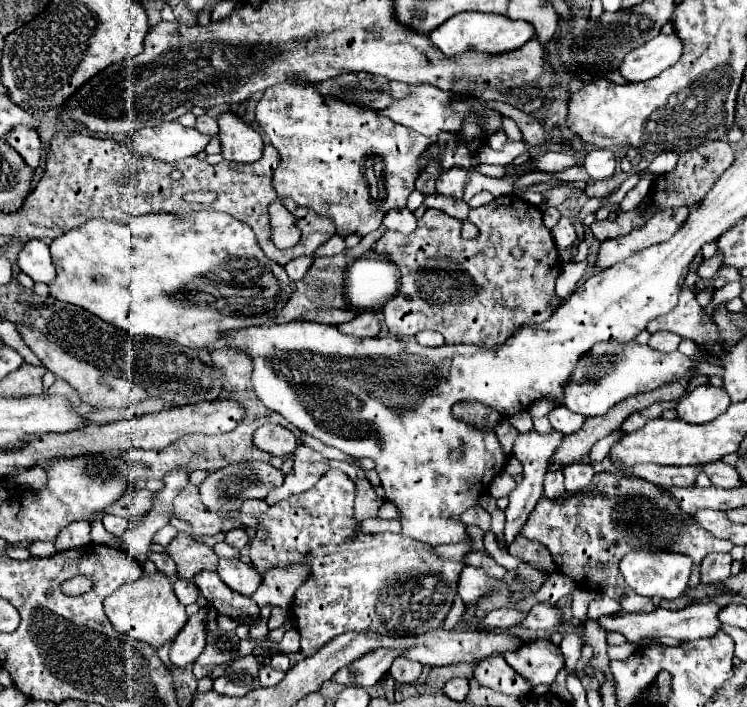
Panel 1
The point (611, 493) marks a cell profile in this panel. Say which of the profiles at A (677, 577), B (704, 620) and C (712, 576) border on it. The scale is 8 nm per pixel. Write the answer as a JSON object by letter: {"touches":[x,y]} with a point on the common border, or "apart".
{"A":{"touches":[652,550]},"B":{"touches":[639,611]},"C":{"touches":[704,558]}}

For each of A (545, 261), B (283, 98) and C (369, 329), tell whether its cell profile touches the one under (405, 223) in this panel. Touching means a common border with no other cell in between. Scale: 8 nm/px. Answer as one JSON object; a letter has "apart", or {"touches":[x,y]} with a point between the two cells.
{"A":{"touches":[401,231]},"B":{"touches":[390,210]},"C":"apart"}

